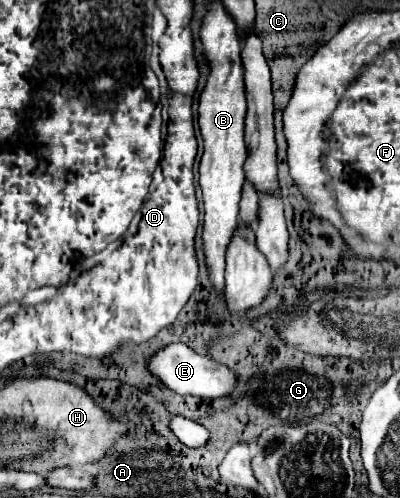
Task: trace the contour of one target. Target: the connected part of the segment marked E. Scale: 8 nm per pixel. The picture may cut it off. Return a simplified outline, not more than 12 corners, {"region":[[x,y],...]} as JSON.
{"region":[[169,344],[145,368],[175,394],[219,398],[235,374],[187,344]]}

